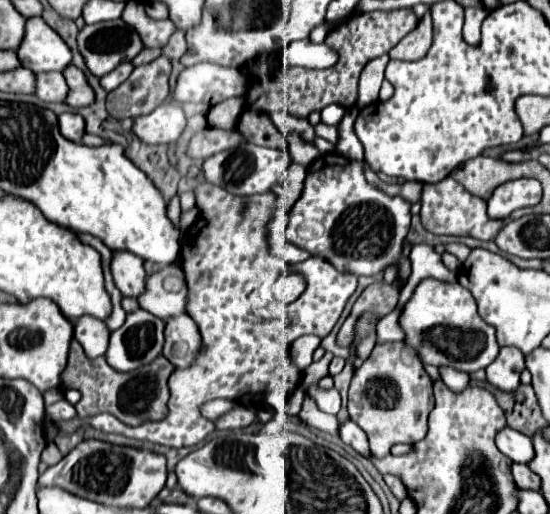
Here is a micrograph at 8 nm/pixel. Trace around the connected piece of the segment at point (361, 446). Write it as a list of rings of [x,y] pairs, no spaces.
[[[352,419],[340,423],[340,429],[338,429],[338,431],[340,431],[340,439],[342,439],[346,445],[354,447],[360,455],[368,457],[370,449],[368,449],[368,443],[366,443],[366,433],[364,433]]]

